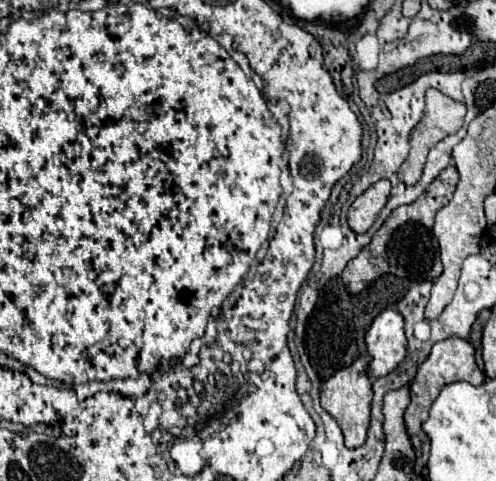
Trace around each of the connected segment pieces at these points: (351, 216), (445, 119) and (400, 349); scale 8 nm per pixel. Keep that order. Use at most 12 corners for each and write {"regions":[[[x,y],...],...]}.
{"regions":[[[380,179],[352,203],[348,223],[366,233],[390,197]],[[426,93],[426,115],[410,137],[400,169],[406,185],[422,177],[428,151],[456,133],[466,105]],[[382,311],[366,333],[368,375],[406,357],[404,317]]]}

